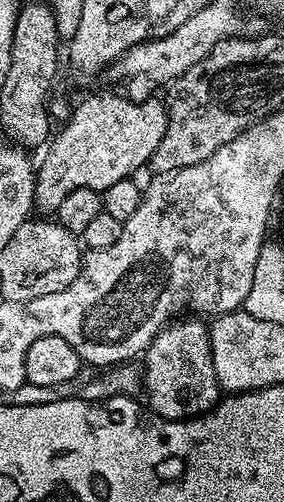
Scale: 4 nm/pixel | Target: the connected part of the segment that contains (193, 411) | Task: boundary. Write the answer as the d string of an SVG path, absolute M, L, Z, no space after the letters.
M195 315L188 317L191 317L188 321L175 319L164 325L161 332L151 340L151 346L145 350L145 356L142 358L144 361L141 373L145 378L145 385L147 381L146 404L151 412L170 421L202 417L221 400L219 376L215 373L211 354L208 322Z

